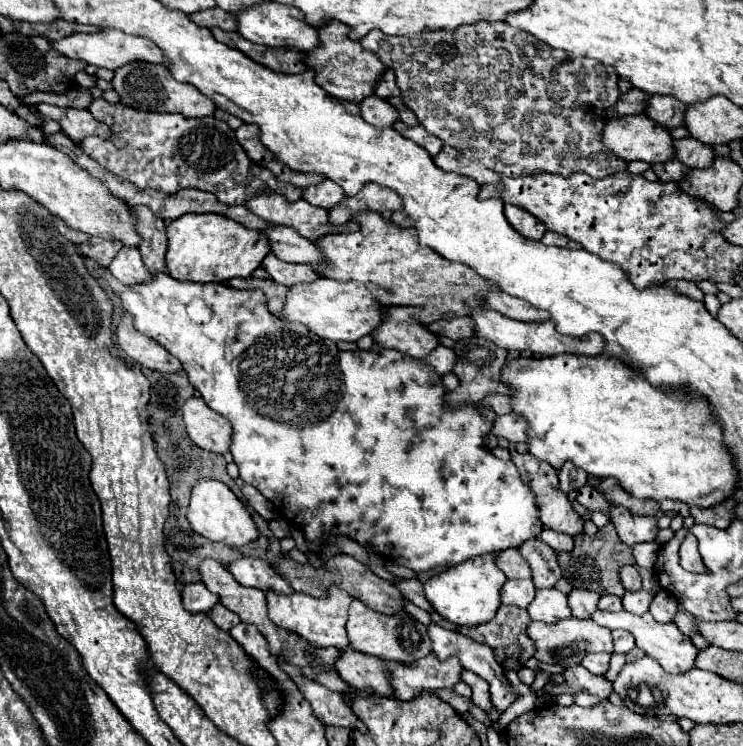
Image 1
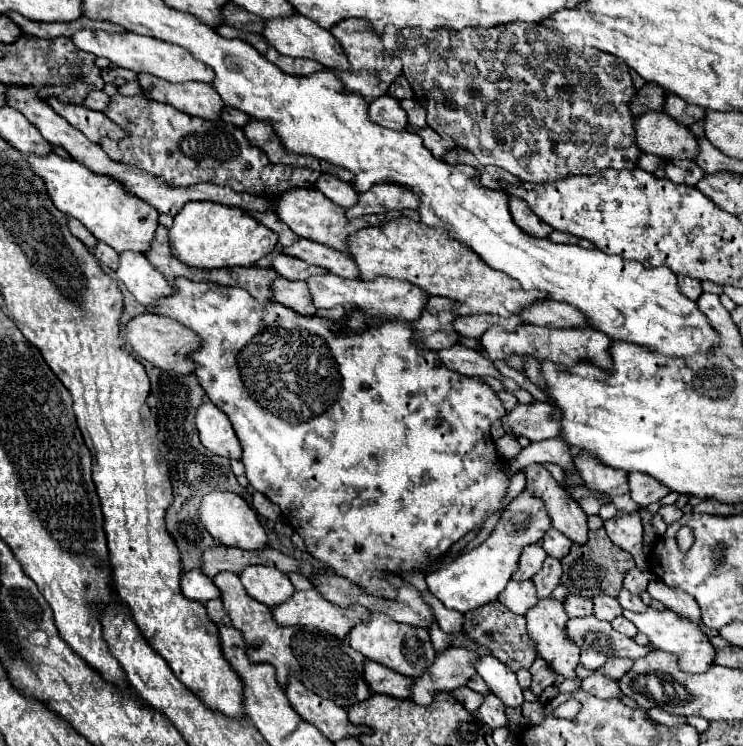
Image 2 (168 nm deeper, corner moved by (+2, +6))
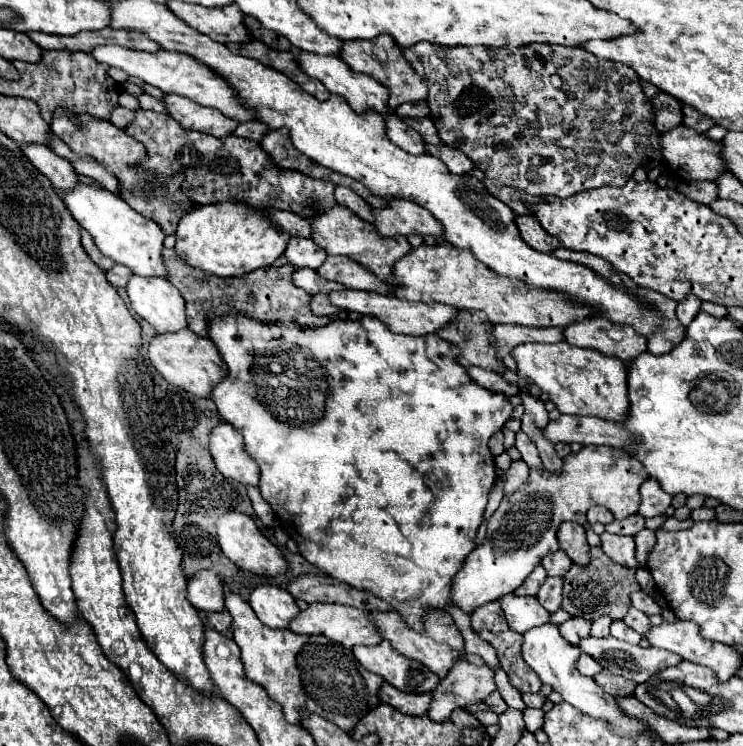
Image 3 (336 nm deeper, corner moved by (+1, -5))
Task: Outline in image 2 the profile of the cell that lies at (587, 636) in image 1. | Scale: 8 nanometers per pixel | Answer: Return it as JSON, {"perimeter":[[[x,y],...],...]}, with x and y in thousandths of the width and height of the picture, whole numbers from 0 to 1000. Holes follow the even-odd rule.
{"perimeter":[[[801,826],[763,831],[763,853],[766,861],[782,871],[803,871],[817,879],[844,879],[855,885],[876,871],[876,866],[857,866],[849,855],[828,847],[820,834],[809,834]]]}

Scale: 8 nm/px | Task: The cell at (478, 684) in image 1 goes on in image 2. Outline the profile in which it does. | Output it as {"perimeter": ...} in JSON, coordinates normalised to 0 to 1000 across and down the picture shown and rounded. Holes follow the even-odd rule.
{"perimeter":[[[661,928],[658,930],[653,930],[653,938],[650,938],[650,944],[647,944],[647,949],[645,949],[645,960],[647,960],[647,965],[658,973],[658,976],[674,976],[674,973],[680,973],[680,968],[682,968],[682,962],[680,962],[680,944],[674,944],[674,938],[669,938],[669,933],[664,933]]]}

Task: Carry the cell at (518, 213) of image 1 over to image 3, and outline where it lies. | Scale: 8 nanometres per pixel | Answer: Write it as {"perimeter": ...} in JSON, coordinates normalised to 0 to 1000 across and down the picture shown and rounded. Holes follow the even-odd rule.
{"perimeter":[[[703,288],[703,291],[694,291],[694,302],[700,307],[700,315],[703,320],[721,336],[727,339],[743,339],[746,334],[754,331],[751,320],[746,320],[743,315],[738,315],[729,302],[724,299],[724,294],[719,288]]]}

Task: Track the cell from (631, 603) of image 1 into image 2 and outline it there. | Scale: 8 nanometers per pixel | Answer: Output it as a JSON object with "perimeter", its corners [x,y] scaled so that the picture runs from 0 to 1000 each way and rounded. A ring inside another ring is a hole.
{"perimeter":[[[836,791],[833,796],[833,810],[841,815],[841,818],[852,818],[852,820],[868,820],[871,818],[871,810],[865,810],[865,804],[857,799],[857,796],[849,796],[847,791]]]}

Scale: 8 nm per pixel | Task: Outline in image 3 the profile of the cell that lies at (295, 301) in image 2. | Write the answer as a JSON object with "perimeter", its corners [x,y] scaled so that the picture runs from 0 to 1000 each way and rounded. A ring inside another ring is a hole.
{"perimeter":[[[436,393],[423,395],[417,412],[420,412],[420,420],[423,420],[423,422],[450,422],[450,420],[458,417],[455,412],[450,412],[450,409],[441,403],[441,395],[436,395]]]}

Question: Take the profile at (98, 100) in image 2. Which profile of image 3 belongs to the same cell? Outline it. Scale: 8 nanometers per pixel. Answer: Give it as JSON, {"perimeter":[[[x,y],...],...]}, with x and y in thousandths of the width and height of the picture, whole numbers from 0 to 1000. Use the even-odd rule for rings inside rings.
{"perimeter":[[[156,143],[156,146],[151,149],[151,154],[148,154],[148,165],[153,165],[153,168],[162,170],[162,173],[172,170],[178,160],[180,160],[180,149],[167,146],[167,143]]]}

